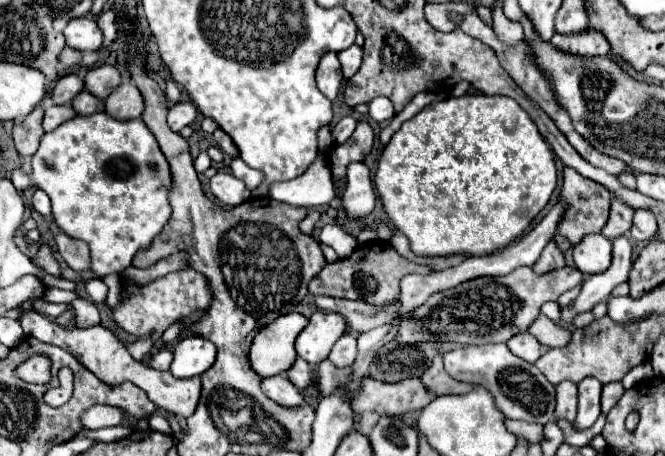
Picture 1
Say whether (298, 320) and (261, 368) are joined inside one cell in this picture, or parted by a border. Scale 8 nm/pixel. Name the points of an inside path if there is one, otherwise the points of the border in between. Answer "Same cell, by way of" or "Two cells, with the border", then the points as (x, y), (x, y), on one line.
Same cell, by way of (281, 344)

